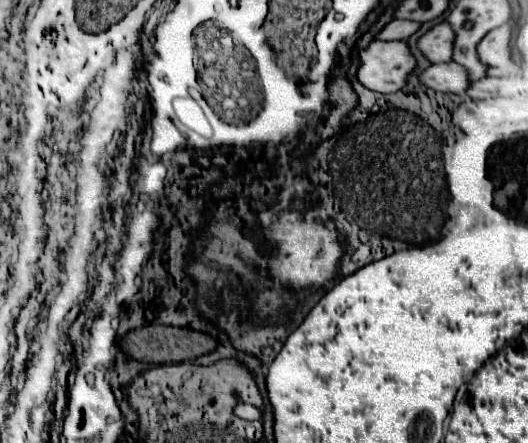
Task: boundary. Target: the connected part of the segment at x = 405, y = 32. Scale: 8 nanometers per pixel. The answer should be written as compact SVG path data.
M394 19L376 35L376 39L380 39L380 41L406 41L412 33L418 31L418 27L420 27L420 23Z

